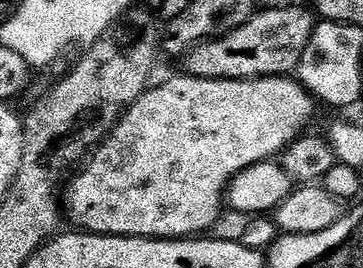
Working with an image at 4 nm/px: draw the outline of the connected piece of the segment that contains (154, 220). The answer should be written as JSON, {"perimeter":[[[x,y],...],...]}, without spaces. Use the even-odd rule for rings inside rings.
{"perimeter":[[[177,73],[174,79],[166,83],[150,86],[149,90],[142,93],[139,101],[131,105],[125,115],[110,131],[101,146],[96,148],[88,156],[85,168],[78,170],[64,184],[63,187],[63,211],[73,222],[74,228],[95,235],[122,235],[132,239],[187,239],[190,237],[201,237],[209,231],[221,219],[221,210],[227,207],[227,192],[231,182],[243,169],[247,169],[256,163],[268,163],[276,160],[285,148],[291,146],[296,139],[306,134],[309,122],[313,114],[319,108],[318,100],[310,95],[309,90],[296,78],[288,75],[268,75],[258,79],[200,79],[194,75]]]}

